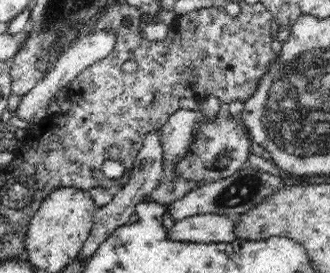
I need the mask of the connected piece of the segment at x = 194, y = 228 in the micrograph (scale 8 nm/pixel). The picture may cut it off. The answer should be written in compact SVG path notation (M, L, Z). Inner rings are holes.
M216 214L188 216L167 230L167 236L169 239L190 243L234 241L238 238L235 237L233 226L235 220L232 216Z

